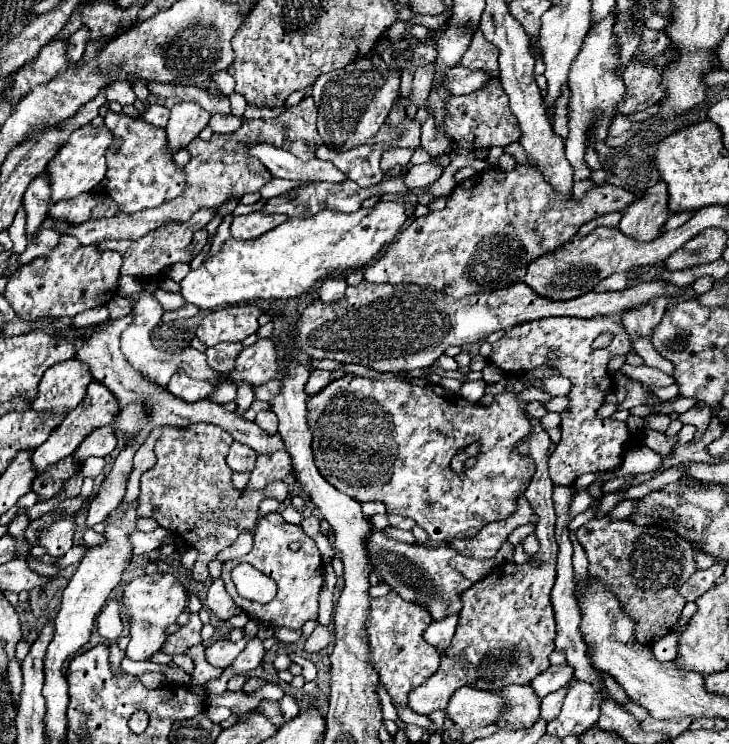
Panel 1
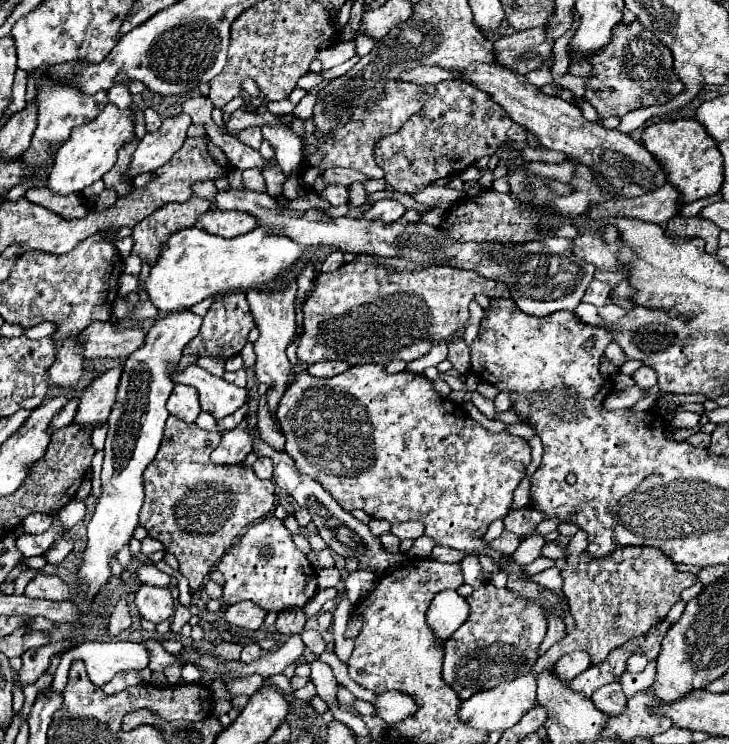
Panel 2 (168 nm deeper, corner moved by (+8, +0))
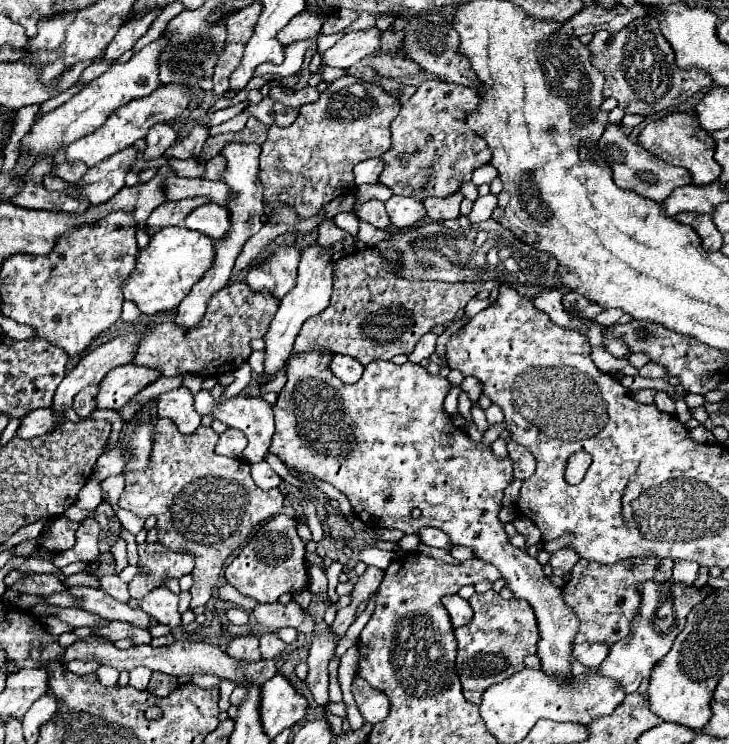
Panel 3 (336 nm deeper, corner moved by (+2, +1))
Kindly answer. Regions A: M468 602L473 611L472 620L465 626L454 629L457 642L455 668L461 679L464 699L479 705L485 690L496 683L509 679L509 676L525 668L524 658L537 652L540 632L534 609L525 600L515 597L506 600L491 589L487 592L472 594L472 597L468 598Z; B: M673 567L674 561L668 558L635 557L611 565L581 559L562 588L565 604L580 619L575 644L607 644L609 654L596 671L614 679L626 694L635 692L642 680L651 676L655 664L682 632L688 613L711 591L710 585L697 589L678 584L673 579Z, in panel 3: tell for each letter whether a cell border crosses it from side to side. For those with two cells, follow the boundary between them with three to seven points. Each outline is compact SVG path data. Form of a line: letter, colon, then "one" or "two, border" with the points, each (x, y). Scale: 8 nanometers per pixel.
A: one
B: two, border (672, 579), (659, 582), (648, 580), (640, 586), (639, 607), (629, 631), (609, 647)

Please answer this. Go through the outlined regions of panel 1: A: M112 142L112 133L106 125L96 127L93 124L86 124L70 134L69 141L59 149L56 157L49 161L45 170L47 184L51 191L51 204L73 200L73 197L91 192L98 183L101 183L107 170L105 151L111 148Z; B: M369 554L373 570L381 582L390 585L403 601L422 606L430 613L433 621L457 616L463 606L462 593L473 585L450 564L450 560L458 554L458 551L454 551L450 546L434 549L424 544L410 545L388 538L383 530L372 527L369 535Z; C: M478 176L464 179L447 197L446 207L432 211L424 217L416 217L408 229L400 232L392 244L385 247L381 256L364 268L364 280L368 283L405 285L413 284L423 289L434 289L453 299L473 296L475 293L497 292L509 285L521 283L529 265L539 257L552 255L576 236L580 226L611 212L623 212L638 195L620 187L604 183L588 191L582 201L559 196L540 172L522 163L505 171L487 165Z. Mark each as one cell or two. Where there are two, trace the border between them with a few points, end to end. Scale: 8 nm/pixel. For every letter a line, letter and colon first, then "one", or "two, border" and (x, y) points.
A: one
B: one
C: one

